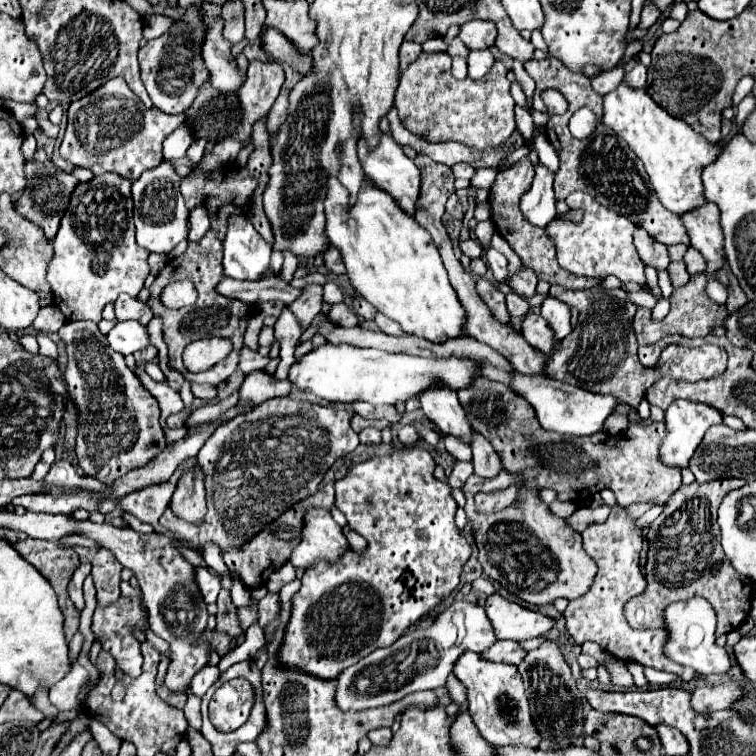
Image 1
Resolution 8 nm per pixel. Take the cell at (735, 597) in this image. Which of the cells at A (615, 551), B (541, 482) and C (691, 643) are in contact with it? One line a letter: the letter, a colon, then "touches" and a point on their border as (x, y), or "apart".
A: touches (632, 597)
B: touches (672, 494)
C: touches (689, 599)

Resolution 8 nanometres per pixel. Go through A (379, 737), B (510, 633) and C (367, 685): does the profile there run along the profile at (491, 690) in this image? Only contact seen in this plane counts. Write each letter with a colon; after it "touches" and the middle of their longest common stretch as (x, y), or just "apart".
A: apart
B: apart
C: touches (462, 655)

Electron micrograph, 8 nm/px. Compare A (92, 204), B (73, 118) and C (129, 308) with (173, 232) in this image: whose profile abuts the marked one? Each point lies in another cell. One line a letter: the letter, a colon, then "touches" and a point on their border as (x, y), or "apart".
A: touches (139, 245)
B: touches (148, 169)
C: apart

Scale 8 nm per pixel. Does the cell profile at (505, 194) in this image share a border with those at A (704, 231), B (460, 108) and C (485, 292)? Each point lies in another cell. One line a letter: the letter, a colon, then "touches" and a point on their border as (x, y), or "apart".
A: apart
B: apart
C: apart

